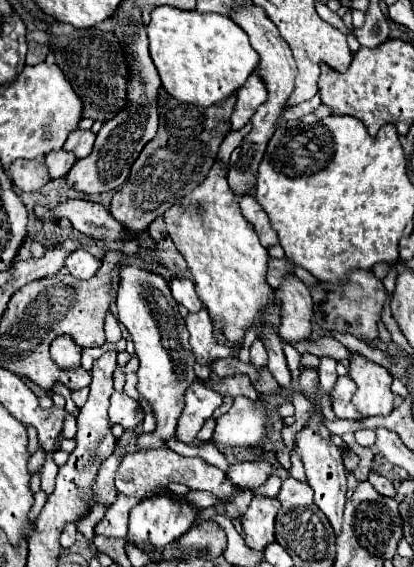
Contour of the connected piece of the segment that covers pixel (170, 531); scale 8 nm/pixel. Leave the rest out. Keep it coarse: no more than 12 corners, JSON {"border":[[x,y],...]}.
{"border":[[169,495],[143,499],[127,541],[163,551],[197,519]]}

